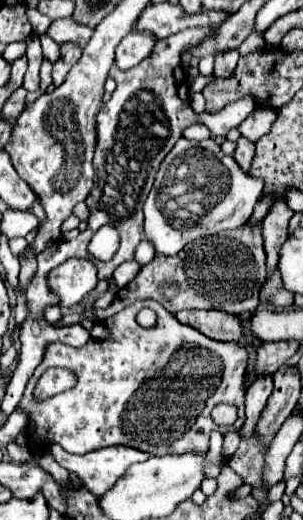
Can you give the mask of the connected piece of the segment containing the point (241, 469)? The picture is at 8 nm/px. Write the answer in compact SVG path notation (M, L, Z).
M251 435L249 439L241 441L239 449L227 463L233 471L237 471L245 479L245 483L253 485L253 495L259 503L263 503L267 499L267 493L261 489L261 473L263 473L263 465L265 465L265 453L267 453L267 449L257 441L255 435Z

